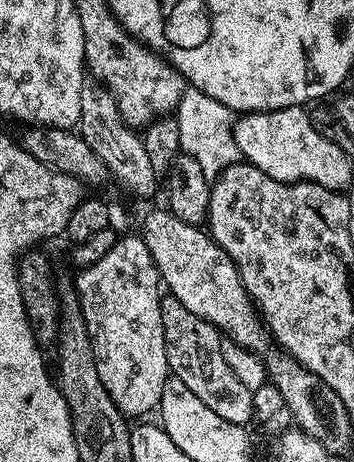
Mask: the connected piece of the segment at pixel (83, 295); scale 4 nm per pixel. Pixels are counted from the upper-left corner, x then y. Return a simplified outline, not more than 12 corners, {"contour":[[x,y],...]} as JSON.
{"contour":[[140,234],[76,276],[97,372],[127,417],[171,372]]}

